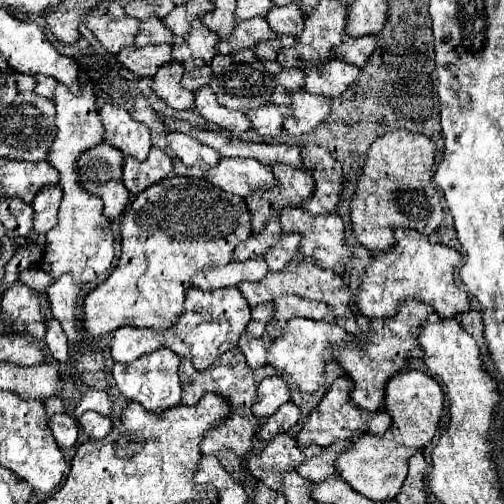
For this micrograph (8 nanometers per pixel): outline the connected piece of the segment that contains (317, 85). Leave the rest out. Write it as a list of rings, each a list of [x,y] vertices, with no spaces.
[[[339,59],[327,61],[325,65],[319,67],[301,67],[301,69],[307,75],[305,91],[323,97],[339,97],[341,93],[345,93],[355,83],[361,71],[359,67],[347,65]]]

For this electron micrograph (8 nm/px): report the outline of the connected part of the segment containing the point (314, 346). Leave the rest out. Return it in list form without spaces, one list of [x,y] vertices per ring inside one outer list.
[[[291,319],[285,327],[283,337],[273,339],[267,363],[275,367],[281,375],[293,377],[301,391],[313,393],[325,381],[325,361],[331,355],[329,349],[351,343],[351,341],[355,341],[355,337],[347,333],[343,327],[339,327],[337,323],[325,323],[325,321],[313,321],[313,319]]]

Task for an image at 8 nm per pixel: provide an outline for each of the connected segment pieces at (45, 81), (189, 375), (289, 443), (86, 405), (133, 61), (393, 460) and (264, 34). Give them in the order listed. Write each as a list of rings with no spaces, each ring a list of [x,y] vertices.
[[[39,75],[37,77],[37,87],[35,87],[35,93],[37,95],[43,95],[47,99],[51,99],[55,95],[55,87],[57,87],[57,81],[51,79],[51,77],[45,77],[45,75]]]
[[[232,349],[220,355],[213,363],[214,367],[209,367],[207,371],[197,373],[191,365],[189,359],[181,359],[179,365],[179,377],[181,377],[181,387],[183,387],[183,405],[191,405],[191,395],[199,395],[205,391],[215,391],[221,397],[227,397],[231,403],[231,417],[225,419],[225,423],[219,425],[219,429],[211,429],[205,439],[201,441],[201,451],[203,455],[215,455],[221,465],[229,471],[229,475],[235,477],[235,481],[253,487],[257,481],[251,479],[245,471],[245,457],[255,449],[253,441],[257,431],[261,429],[261,419],[253,415],[251,405],[255,403],[257,397],[257,385],[253,381],[253,371],[251,367],[245,363],[245,355],[241,349]]]
[[[283,433],[271,439],[267,447],[259,453],[251,453],[247,457],[247,469],[257,481],[263,481],[269,489],[281,491],[283,473],[295,471],[303,461],[307,461],[307,455],[301,451],[293,437]]]
[[[87,389],[83,393],[83,397],[79,399],[79,403],[75,405],[73,409],[73,415],[79,417],[81,413],[85,411],[97,411],[105,417],[111,417],[111,401],[109,401],[109,395],[105,391],[95,391],[95,389]]]
[[[147,45],[141,49],[123,49],[117,59],[139,77],[153,77],[161,65],[173,61],[173,55],[171,45]]]
[[[403,371],[389,379],[385,403],[387,413],[393,417],[391,429],[383,437],[375,437],[369,433],[357,437],[351,443],[351,449],[337,461],[341,479],[345,479],[353,489],[373,501],[391,501],[397,497],[407,477],[409,457],[417,451],[423,451],[431,443],[445,415],[445,395],[439,383],[421,371]]]
[[[255,17],[253,21],[241,21],[237,25],[237,29],[233,31],[233,37],[223,37],[217,43],[217,51],[221,55],[229,55],[229,53],[237,53],[241,49],[251,49],[261,41],[269,41],[275,39],[277,33],[267,25],[265,19]]]

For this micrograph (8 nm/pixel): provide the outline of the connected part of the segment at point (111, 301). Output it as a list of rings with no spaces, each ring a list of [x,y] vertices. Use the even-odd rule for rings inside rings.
[[[169,177],[151,185],[135,197],[121,223],[123,253],[113,273],[97,285],[85,299],[85,331],[91,337],[101,337],[119,327],[149,327],[155,331],[169,329],[183,313],[185,293],[191,287],[191,277],[209,267],[223,267],[231,261],[233,251],[251,235],[251,211],[241,197],[233,197],[205,179]]]

